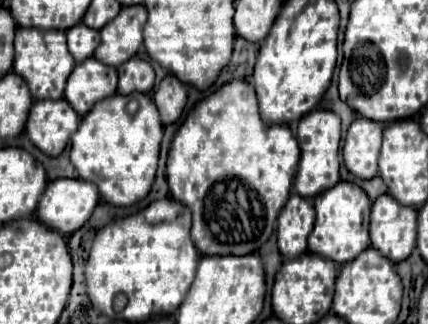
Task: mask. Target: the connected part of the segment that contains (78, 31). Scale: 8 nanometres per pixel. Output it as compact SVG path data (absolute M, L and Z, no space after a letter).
M83 23L71 27L67 33L67 45L69 45L69 53L73 55L75 63L83 63L85 59L93 57L95 47L99 45L99 31L85 27Z

